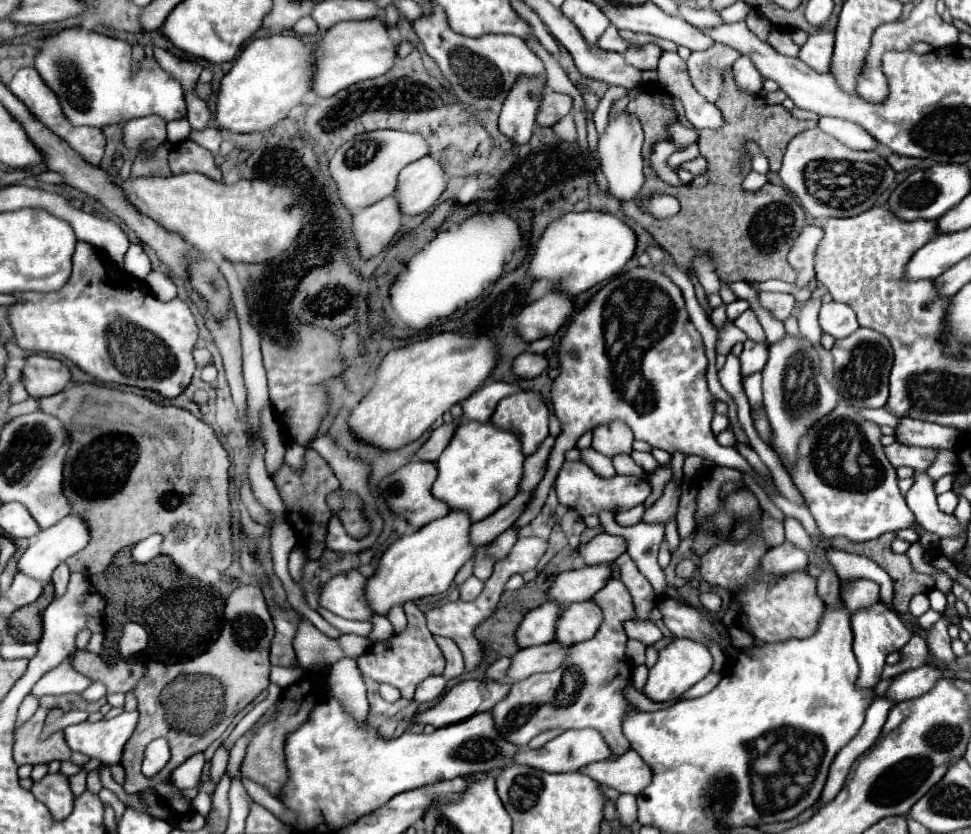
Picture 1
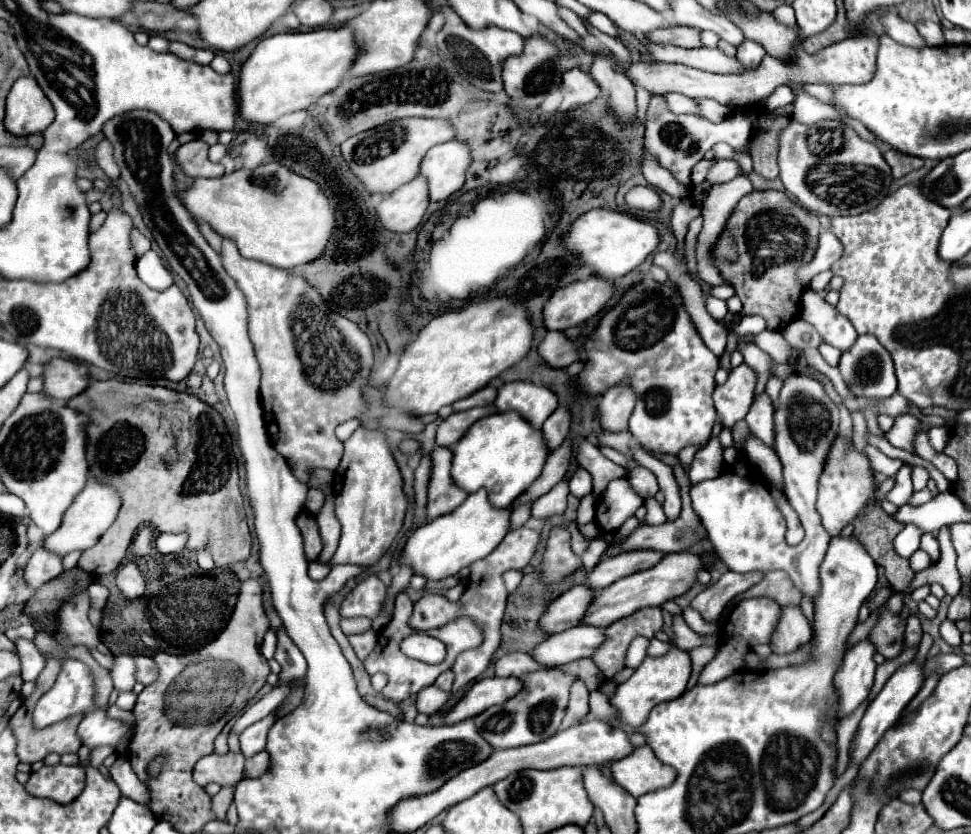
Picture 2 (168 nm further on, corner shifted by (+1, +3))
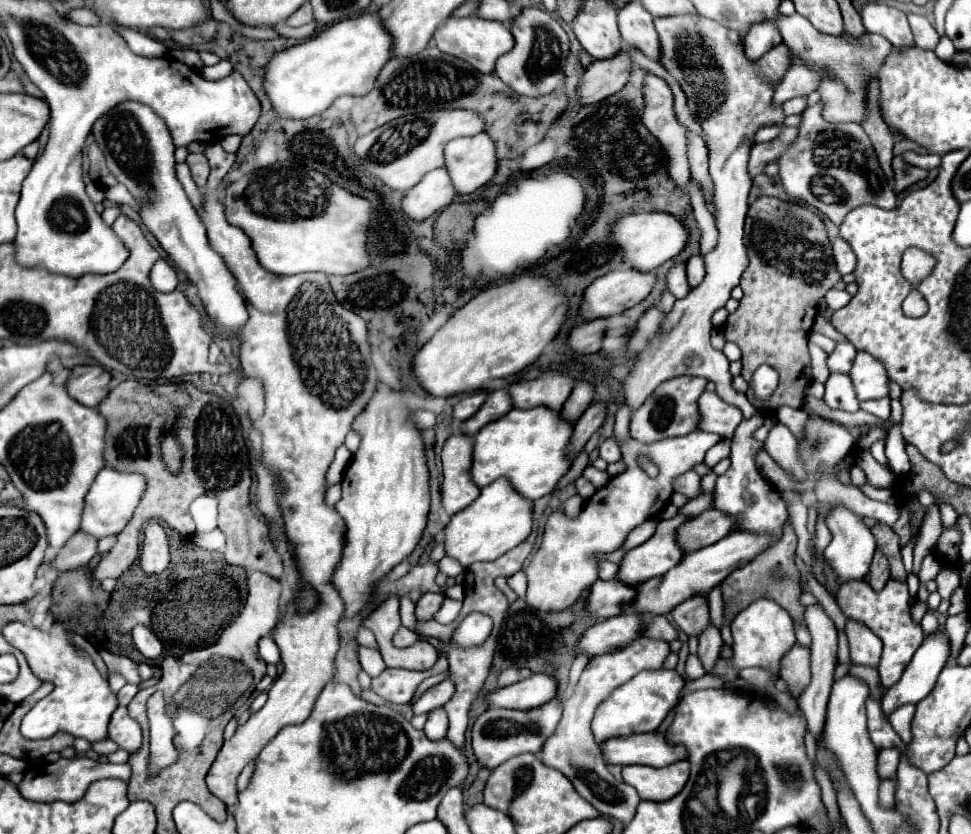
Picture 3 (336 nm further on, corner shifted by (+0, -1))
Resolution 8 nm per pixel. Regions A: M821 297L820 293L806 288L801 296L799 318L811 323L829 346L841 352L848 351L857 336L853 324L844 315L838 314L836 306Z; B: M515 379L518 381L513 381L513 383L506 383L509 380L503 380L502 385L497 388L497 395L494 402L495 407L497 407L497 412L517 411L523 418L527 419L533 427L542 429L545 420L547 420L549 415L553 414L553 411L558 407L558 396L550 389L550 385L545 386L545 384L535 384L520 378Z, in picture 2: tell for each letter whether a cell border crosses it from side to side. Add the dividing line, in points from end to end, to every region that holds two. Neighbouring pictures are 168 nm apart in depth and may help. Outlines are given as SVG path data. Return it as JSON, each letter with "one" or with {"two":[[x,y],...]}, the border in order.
{"A":"one","B":"one"}

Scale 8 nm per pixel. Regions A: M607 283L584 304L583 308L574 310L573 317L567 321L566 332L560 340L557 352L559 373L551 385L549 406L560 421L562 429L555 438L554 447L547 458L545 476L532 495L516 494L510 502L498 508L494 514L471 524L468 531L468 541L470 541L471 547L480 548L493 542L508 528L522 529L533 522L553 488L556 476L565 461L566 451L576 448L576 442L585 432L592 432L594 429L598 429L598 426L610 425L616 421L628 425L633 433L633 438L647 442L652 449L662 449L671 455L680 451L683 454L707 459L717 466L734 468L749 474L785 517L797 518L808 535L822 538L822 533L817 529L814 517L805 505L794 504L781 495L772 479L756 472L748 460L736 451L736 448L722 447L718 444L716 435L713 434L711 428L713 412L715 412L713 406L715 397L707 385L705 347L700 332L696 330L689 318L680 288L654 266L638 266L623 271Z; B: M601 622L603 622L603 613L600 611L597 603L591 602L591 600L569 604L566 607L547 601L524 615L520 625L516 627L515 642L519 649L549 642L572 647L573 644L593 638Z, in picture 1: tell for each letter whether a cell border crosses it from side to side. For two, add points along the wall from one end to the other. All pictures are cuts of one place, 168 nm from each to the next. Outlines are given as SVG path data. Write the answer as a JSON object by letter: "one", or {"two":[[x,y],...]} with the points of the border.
{"A":{"two":[[531,495],[524,509],[512,523],[513,526]]},"B":{"two":[[561,607],[554,621],[553,641]]}}

